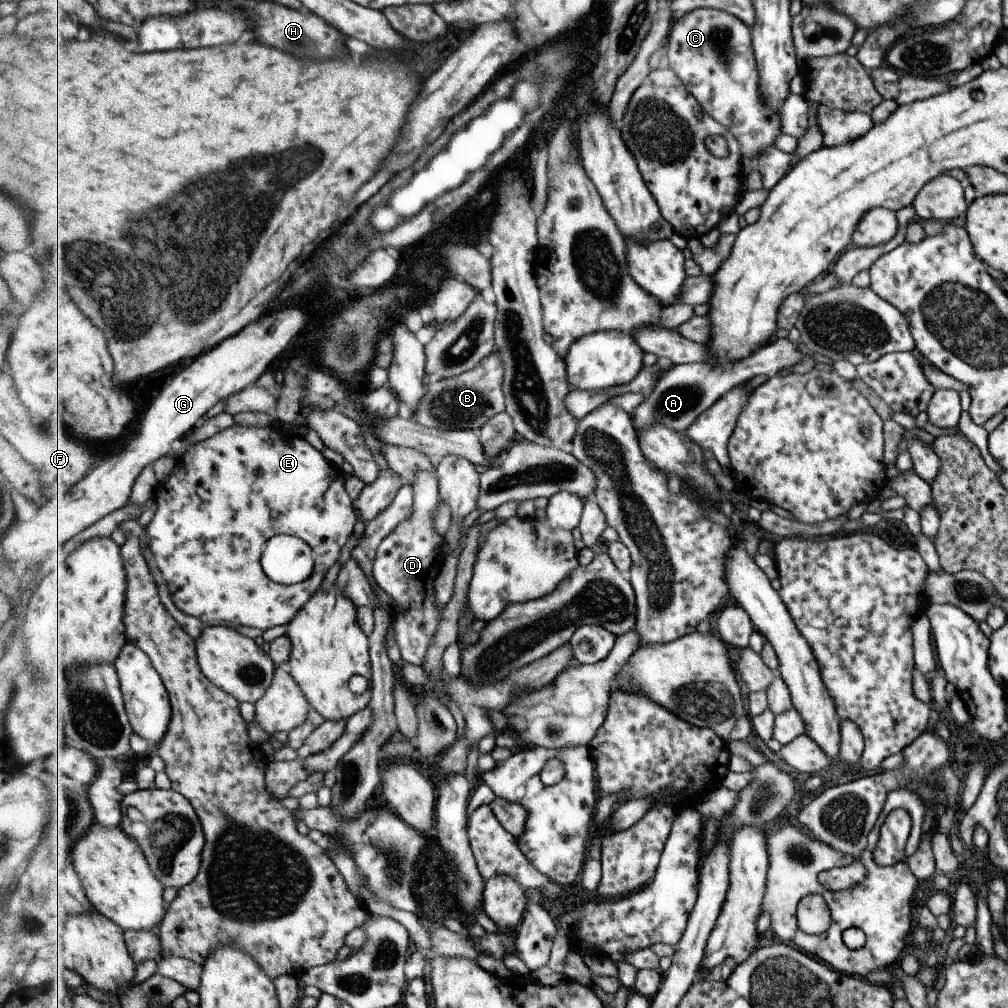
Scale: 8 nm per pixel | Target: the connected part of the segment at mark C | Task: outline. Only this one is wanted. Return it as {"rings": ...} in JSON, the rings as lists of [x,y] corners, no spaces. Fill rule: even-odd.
{"rings":[[[709,7],[698,8],[692,10],[690,13],[685,14],[679,20],[674,20],[671,27],[670,35],[667,38],[668,51],[667,55],[669,58],[669,66],[679,75],[679,78],[683,81],[685,88],[690,92],[694,93],[695,98],[702,104],[702,107],[715,119],[718,120],[722,125],[729,127],[731,132],[738,138],[738,141],[742,144],[743,156],[749,157],[750,159],[756,160],[756,156],[768,146],[774,145],[775,140],[782,134],[782,117],[780,112],[776,113],[771,109],[762,96],[762,89],[760,88],[760,76],[758,74],[758,64],[755,56],[755,49],[753,47],[753,28],[742,21],[737,15],[731,14],[730,12],[724,11],[723,9],[714,9]]]}

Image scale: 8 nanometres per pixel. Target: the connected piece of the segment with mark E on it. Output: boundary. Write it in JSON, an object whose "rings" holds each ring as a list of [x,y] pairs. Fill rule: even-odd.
{"rings":[[[234,424],[231,428],[218,432],[215,436],[204,441],[199,441],[189,446],[187,450],[177,459],[175,468],[171,472],[166,482],[158,483],[156,487],[155,500],[157,502],[156,513],[145,528],[149,535],[149,547],[157,562],[157,566],[163,578],[167,582],[172,602],[181,612],[195,616],[201,622],[231,622],[232,625],[251,626],[261,630],[269,630],[281,624],[290,623],[298,612],[306,606],[309,599],[318,592],[319,586],[323,584],[329,568],[334,567],[339,560],[339,554],[343,552],[341,548],[349,542],[355,526],[357,526],[357,515],[354,511],[354,502],[349,498],[345,490],[345,474],[336,464],[331,463],[323,456],[322,452],[315,450],[305,437],[297,434],[289,434],[277,428],[269,427],[246,427]],[[275,535],[293,535],[301,537],[312,546],[315,555],[315,568],[313,574],[302,583],[294,585],[282,585],[271,580],[262,567],[262,556],[266,549],[266,544]]]}

